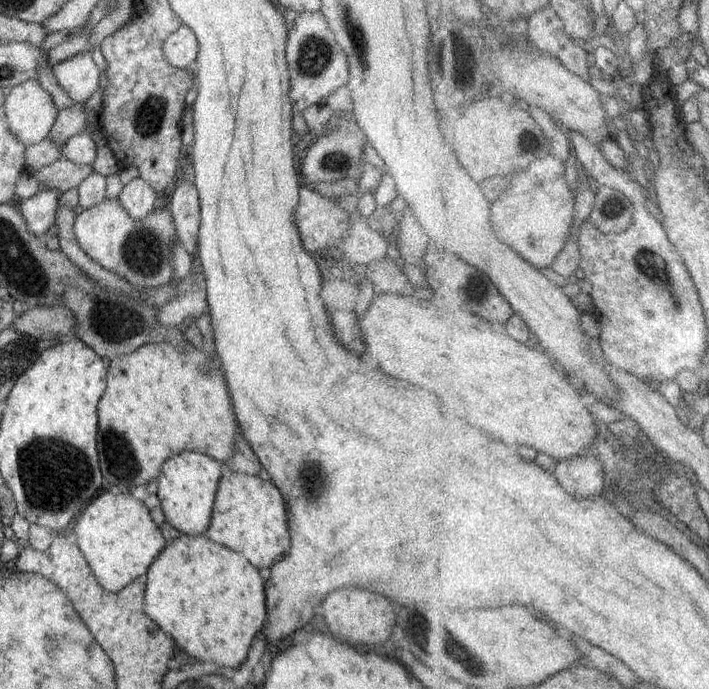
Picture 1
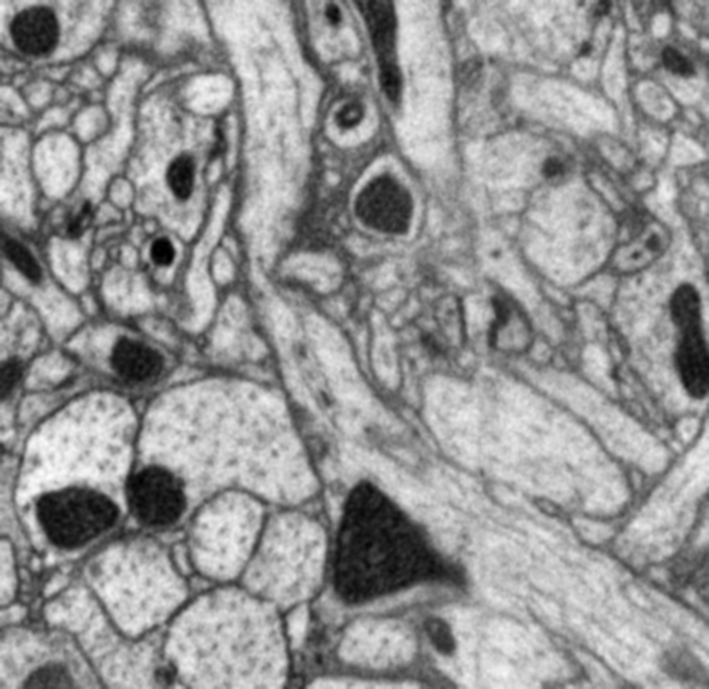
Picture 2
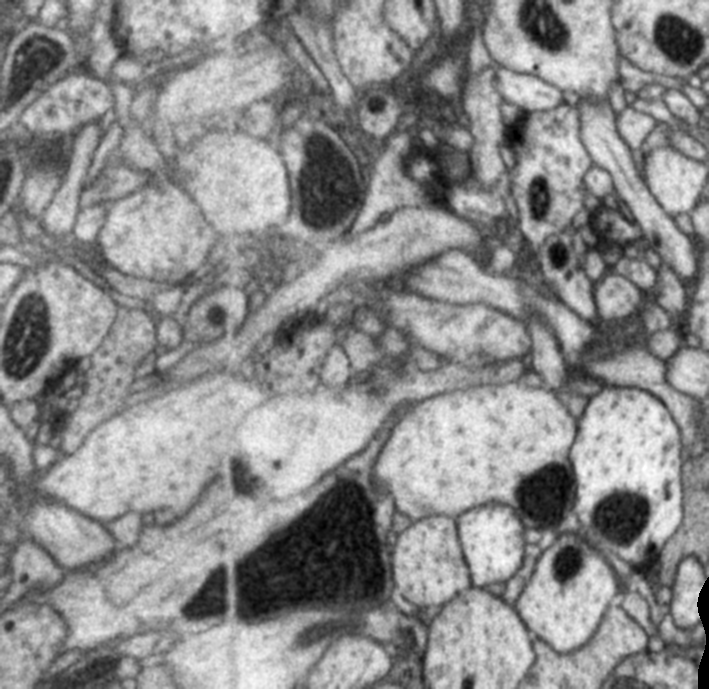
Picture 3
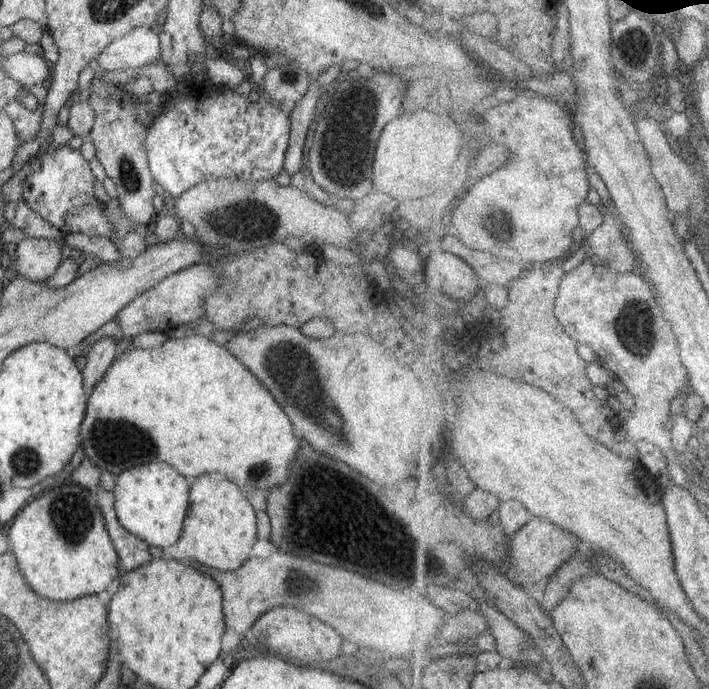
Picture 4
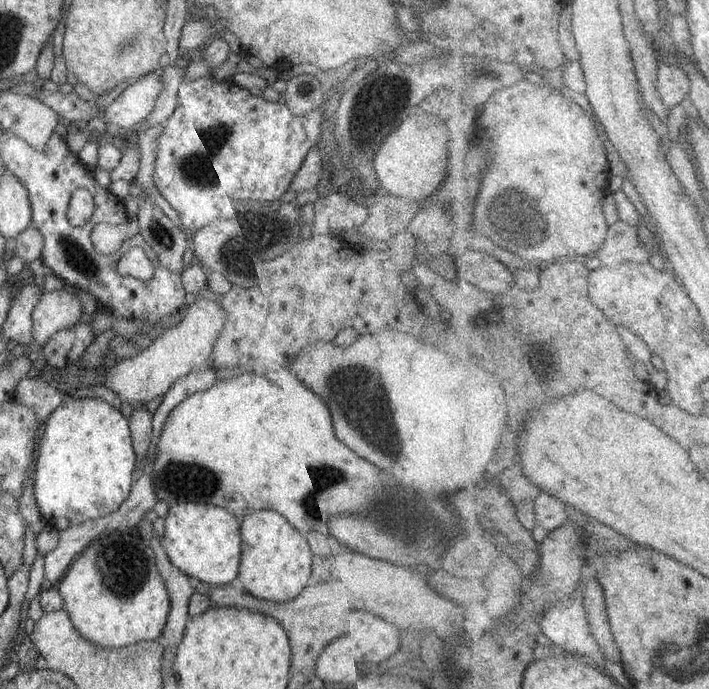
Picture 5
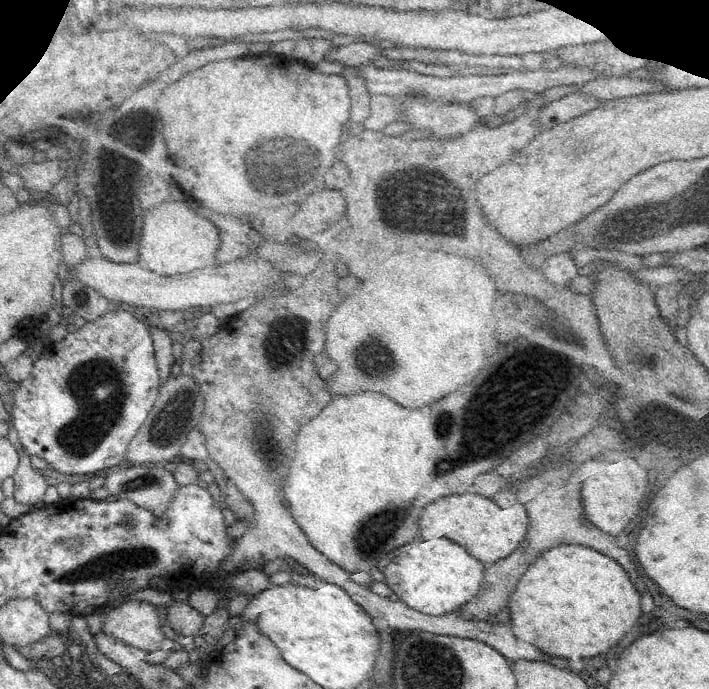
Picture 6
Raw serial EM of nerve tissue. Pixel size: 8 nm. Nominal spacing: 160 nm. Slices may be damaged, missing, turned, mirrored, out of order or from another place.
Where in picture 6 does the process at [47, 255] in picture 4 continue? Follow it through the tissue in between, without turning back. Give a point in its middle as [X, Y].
[135, 623]

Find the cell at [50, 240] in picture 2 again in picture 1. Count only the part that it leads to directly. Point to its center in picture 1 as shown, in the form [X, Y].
[39, 211]

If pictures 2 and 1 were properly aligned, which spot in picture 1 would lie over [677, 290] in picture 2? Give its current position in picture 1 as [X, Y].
[637, 251]

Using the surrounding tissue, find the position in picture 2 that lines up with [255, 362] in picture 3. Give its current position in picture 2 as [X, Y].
[455, 376]

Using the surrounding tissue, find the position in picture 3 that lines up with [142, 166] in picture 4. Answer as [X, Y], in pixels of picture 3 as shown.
[531, 205]

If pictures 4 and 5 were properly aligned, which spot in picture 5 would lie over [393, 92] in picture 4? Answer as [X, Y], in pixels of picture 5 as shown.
[408, 92]

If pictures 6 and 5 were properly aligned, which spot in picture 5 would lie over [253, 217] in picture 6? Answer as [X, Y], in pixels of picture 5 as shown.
[451, 215]

